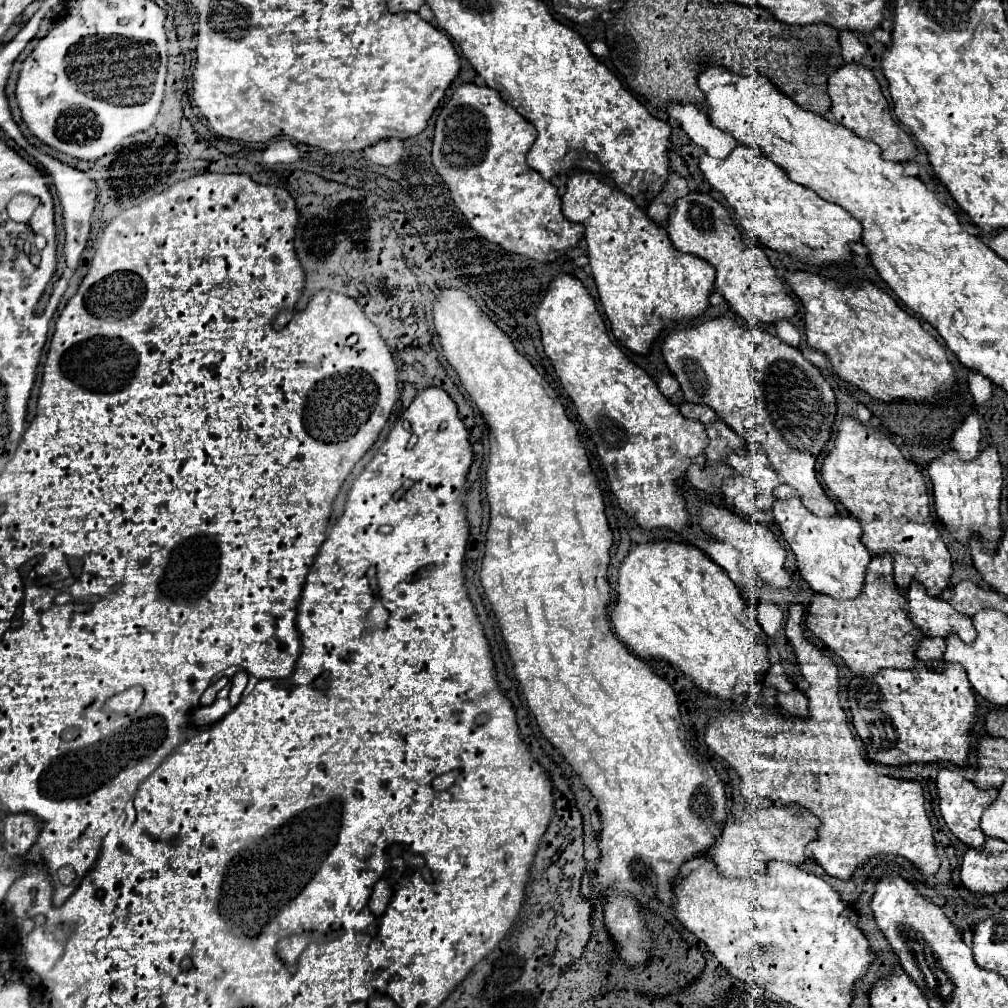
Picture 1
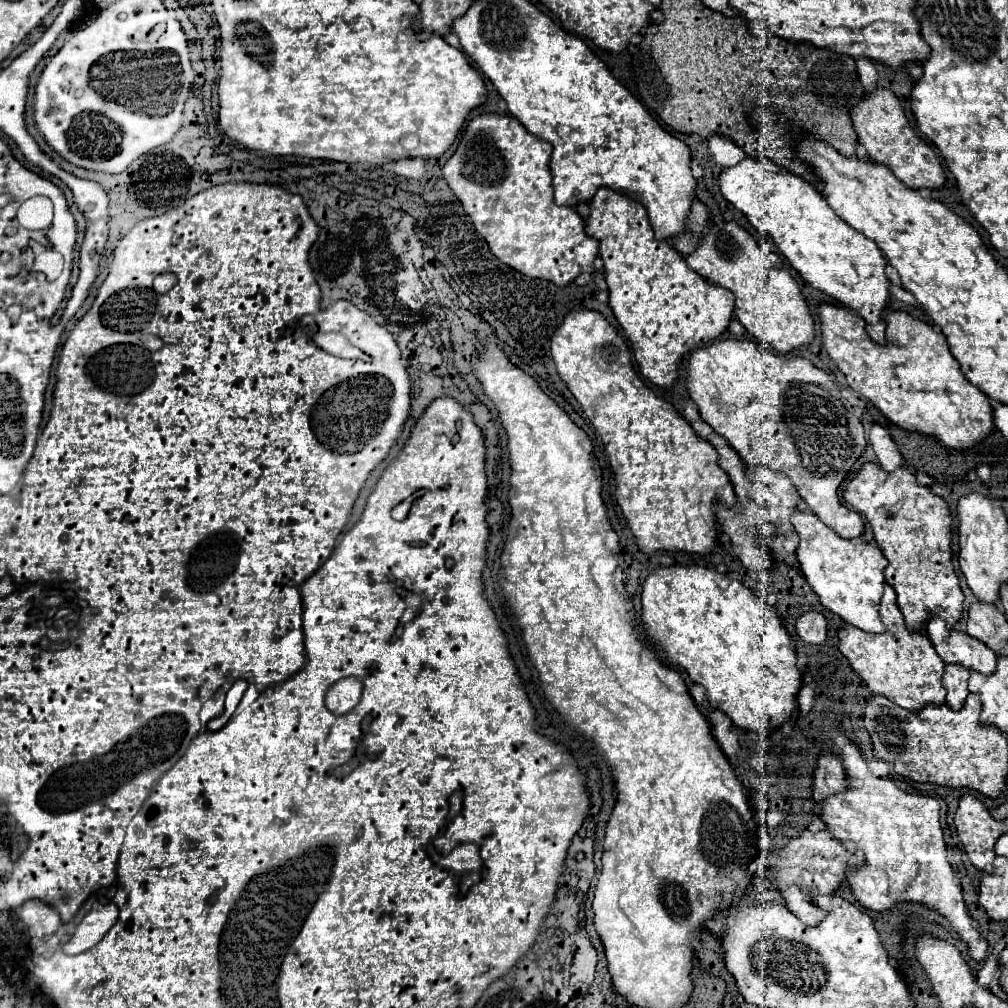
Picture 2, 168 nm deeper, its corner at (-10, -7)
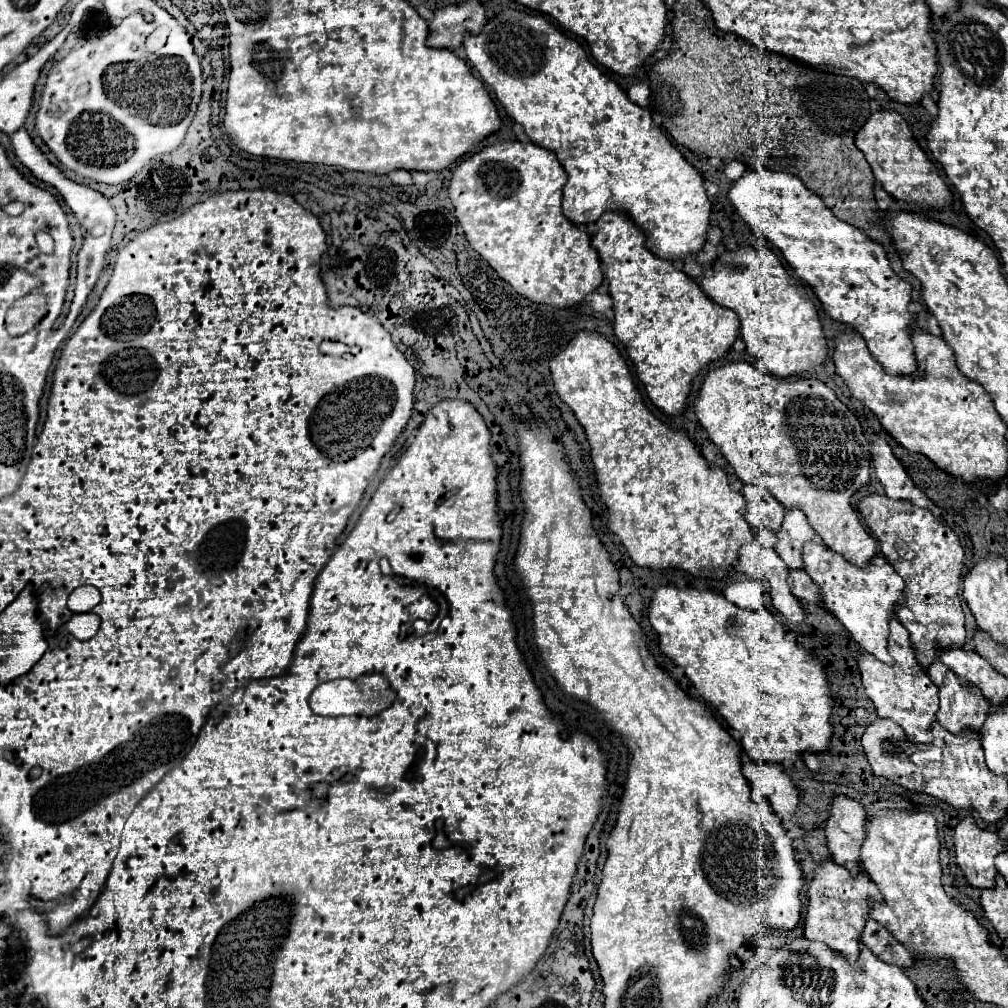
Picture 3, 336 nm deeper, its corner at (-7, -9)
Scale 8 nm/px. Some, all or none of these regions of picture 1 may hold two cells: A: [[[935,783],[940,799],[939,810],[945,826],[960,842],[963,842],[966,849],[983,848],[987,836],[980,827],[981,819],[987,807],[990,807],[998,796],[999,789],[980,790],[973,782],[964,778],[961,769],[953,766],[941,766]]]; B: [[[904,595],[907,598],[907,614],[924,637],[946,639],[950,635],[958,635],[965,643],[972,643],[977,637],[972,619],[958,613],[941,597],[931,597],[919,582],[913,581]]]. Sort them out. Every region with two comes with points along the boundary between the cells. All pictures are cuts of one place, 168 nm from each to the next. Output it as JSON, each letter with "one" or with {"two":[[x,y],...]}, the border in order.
{"A":"one","B":"one"}

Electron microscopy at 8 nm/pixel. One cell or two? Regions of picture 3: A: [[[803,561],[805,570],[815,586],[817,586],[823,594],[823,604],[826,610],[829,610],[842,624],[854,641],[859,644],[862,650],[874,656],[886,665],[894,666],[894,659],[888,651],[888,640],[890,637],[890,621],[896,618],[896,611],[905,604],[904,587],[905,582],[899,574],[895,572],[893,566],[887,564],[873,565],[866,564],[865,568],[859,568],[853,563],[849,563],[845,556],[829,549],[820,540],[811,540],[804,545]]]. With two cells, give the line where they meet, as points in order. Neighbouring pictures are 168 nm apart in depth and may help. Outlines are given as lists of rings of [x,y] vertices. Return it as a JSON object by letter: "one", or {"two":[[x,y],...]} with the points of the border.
{"A":"one"}

